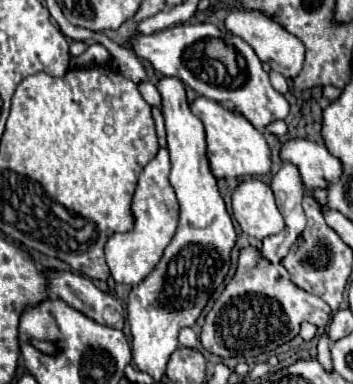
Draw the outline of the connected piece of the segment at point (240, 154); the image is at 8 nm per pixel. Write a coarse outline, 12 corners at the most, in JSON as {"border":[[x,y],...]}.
{"border":[[206,97],[204,123],[216,177],[264,175],[270,149],[250,121]]}

